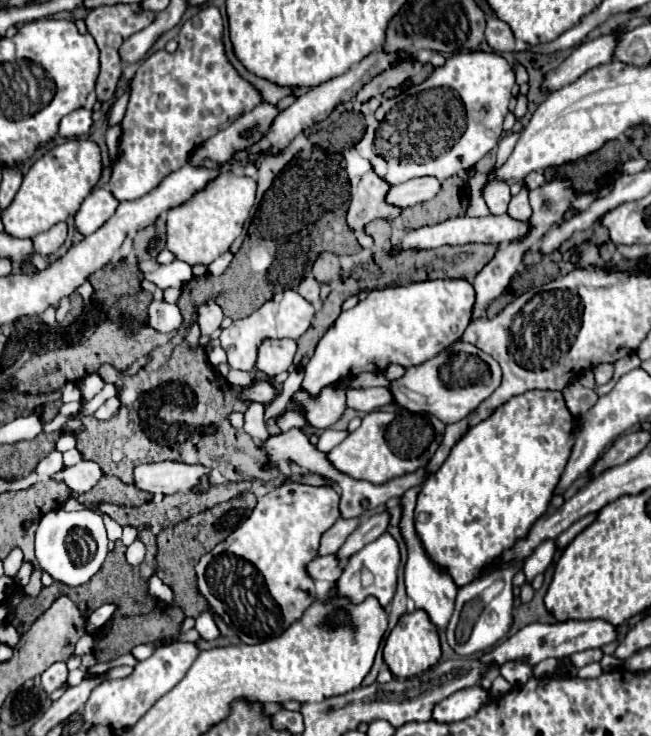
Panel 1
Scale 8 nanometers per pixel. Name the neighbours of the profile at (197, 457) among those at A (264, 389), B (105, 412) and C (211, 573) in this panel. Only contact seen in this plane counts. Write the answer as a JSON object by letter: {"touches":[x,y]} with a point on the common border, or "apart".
{"A":{"touches":[242,398]},"B":{"touches":[117,411]},"C":{"touches":[279,485]}}

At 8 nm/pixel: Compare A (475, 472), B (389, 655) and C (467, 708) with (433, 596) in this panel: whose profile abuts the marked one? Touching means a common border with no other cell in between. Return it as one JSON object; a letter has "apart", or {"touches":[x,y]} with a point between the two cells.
{"A":{"touches":[422,544]},"B":{"touches":[429,618]},"C":"apart"}

